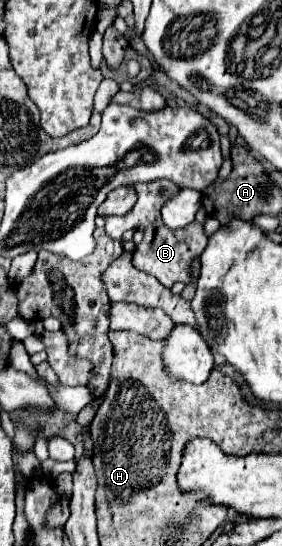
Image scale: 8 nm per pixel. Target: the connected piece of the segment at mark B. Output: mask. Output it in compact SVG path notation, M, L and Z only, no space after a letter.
M159 179L155 183L135 183L133 187L135 187L135 193L137 193L135 207L127 215L121 215L121 217L119 215L109 215L109 217L105 217L105 231L107 231L107 235L113 237L113 239L121 239L121 235L125 231L141 229L143 231L143 241L141 241L141 245L133 253L133 265L137 269L157 277L159 283L163 283L165 287L171 287L175 281L189 283L189 279L191 279L189 265L207 247L207 237L203 233L203 225L193 221L187 227L171 231L163 223L163 219L161 219L161 205L169 197L175 197L179 193L179 187L175 187L175 183L171 183L167 179Z

